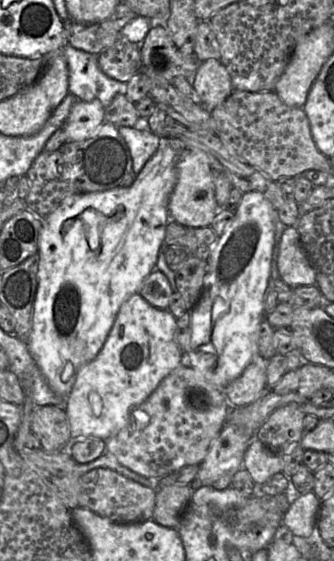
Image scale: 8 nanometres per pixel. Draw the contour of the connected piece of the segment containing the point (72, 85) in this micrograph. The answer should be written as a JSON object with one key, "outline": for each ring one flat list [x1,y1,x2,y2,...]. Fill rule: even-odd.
{"outline":[[67,45,61,53,68,66,68,91,81,101,97,99,107,107,118,94,125,94,126,83,107,76,99,67,97,55]]}

